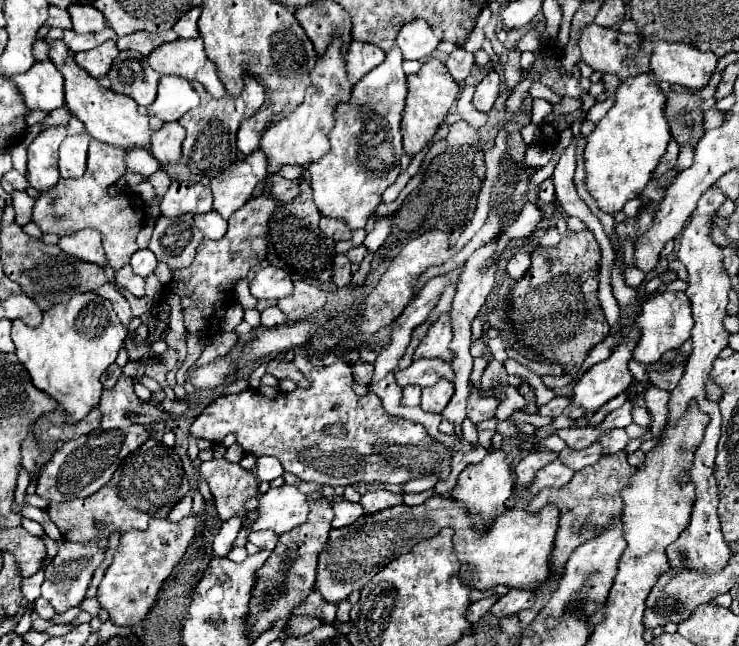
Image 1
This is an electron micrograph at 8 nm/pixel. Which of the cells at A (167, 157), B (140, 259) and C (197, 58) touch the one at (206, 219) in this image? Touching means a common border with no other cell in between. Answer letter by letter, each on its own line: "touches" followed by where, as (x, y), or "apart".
A: apart
B: apart
C: apart

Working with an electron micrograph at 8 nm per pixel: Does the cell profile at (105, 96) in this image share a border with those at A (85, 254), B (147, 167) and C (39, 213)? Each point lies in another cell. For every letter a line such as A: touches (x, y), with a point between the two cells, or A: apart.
A: apart
B: touches (138, 148)
C: touches (108, 144)

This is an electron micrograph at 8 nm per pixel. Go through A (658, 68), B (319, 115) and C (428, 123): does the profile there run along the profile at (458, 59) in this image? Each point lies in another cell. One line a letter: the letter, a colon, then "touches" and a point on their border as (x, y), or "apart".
A: apart
B: apart
C: touches (451, 74)

